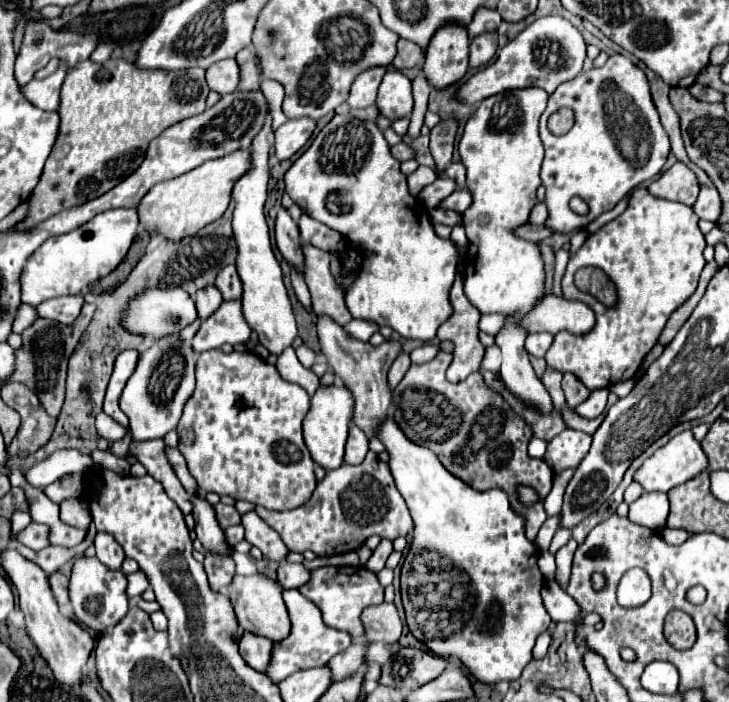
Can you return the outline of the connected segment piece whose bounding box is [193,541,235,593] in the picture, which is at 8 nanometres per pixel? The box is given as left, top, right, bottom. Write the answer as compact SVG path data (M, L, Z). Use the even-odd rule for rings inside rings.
M193 541L193 547L197 551L201 551L201 553L205 553L203 565L205 565L205 573L207 573L207 579L209 579L209 585L213 587L213 591L225 593L229 583L233 581L233 575L235 575L233 559L221 557L221 555L213 555L213 553L205 551L199 541Z

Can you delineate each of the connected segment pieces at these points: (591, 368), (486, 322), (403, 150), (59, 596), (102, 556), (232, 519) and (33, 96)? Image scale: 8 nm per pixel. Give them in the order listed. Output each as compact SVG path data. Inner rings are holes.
M645 187L635 189L627 211L603 225L575 255L571 255L561 283L563 297L587 303L595 311L597 323L593 331L581 337L567 331L555 335L547 351L547 365L561 373L573 373L591 391L633 379L645 355L659 341L671 313L697 289L699 273L705 267L703 249L707 245L697 221L691 207L653 197ZM587 265L603 269L617 285L619 303L615 309L607 309L603 303L597 303L595 297L575 287L575 271Z
M483 315L479 321L479 329L485 333L491 333L491 335L495 335L501 329L501 325L503 325L501 315Z
M399 143L395 147L391 147L391 155L397 159L397 161L409 161L409 159L415 159L415 151L407 145L407 143Z
M53 573L49 575L49 583L53 589L53 595L57 599L57 603L61 605L61 609L69 609L69 579L63 573Z
M97 533L95 537L95 549L97 549L97 559L109 567L111 571L119 571L121 563L125 559L125 553L115 539L111 539L109 533Z
M217 503L215 505L215 513L217 513L217 519L219 519L219 525L223 529L231 527L231 525L239 525L241 523L241 515L237 513L235 507L231 505L223 505L223 503Z
M61 61L59 69L43 80L33 79L27 87L23 87L23 95L31 101L35 107L43 111L59 111L59 91L63 85L63 79L67 75L67 63Z

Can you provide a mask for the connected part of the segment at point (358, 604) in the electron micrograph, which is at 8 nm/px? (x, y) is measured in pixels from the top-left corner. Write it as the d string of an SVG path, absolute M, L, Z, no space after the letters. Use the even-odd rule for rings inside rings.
M365 567L315 569L311 575L311 581L305 583L299 591L321 609L327 625L339 631L347 631L353 639L361 639L365 635L363 623L361 623L361 611L369 605L383 603L383 585L377 581L377 575Z

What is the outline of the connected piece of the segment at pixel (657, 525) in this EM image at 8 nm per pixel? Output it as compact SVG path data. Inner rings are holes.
M643 493L635 503L629 505L629 519L633 523L659 531L665 527L669 515L667 493Z

